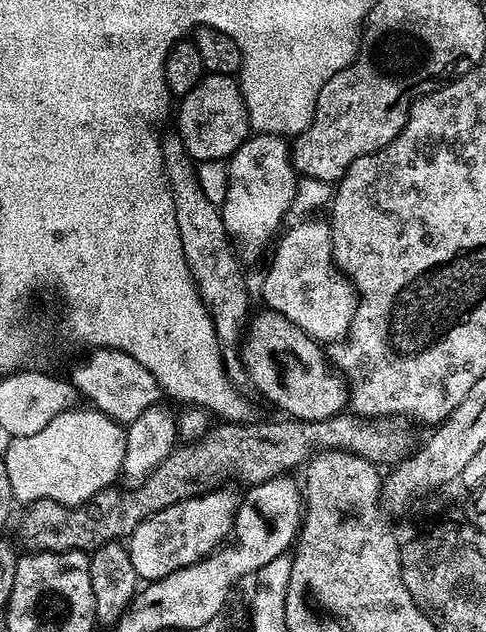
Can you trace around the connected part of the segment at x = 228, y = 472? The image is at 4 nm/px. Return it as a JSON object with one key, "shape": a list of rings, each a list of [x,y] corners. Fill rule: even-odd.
{"shape":[[[341,413],[323,419],[322,421],[306,421],[291,417],[280,417],[277,423],[252,423],[245,421],[233,423],[221,422],[220,427],[213,426],[211,430],[198,439],[185,442],[183,445],[173,447],[167,457],[146,477],[139,485],[129,486],[129,491],[116,491],[117,489],[105,489],[99,491],[93,499],[87,499],[77,507],[62,505],[58,501],[39,499],[27,504],[23,508],[24,516],[20,519],[20,543],[19,546],[33,551],[82,551],[91,553],[97,551],[102,545],[115,543],[131,535],[132,530],[162,509],[170,505],[180,503],[184,499],[192,499],[195,495],[202,495],[206,491],[219,488],[227,479],[237,479],[243,485],[270,481],[276,476],[292,473],[292,470],[303,468],[308,460],[321,451],[347,451],[350,455],[357,455],[363,459],[369,459],[377,465],[395,465],[402,459],[407,459],[414,450],[412,443],[412,431],[409,420],[403,417],[385,417],[382,419],[362,419],[359,415]]]}

